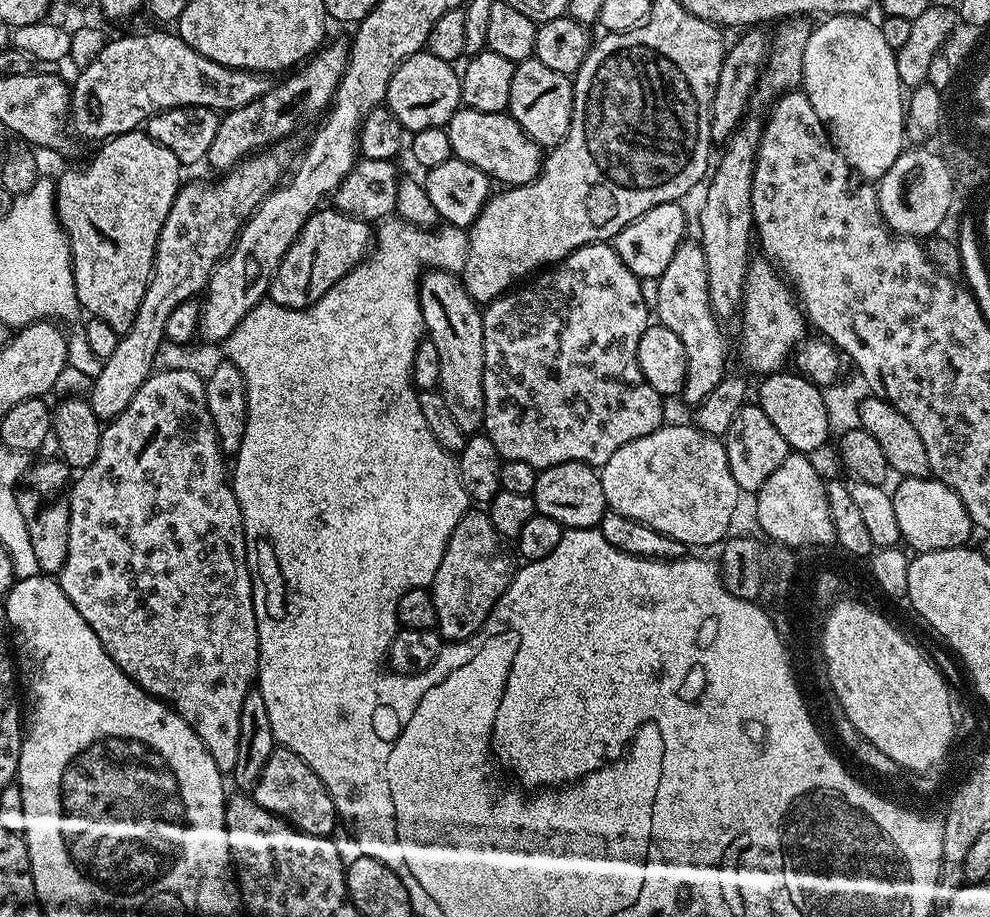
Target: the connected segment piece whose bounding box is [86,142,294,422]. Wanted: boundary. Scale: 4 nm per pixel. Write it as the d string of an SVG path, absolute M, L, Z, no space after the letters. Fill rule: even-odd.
M281 142L252 153L251 156L216 178L220 180L214 181L213 184L203 184L200 180L194 181L193 184L181 183L174 202L170 206L170 214L166 214L166 222L162 222L162 230L158 234L156 253L152 259L152 277L148 280L146 294L142 294L142 306L138 306L138 314L134 314L130 322L130 330L126 330L120 336L114 354L110 354L110 358L106 358L101 363L100 373L91 381L92 393L87 393L86 399L100 421L107 422L120 416L122 410L130 406L130 398L138 394L142 382L146 382L152 375L157 367L156 355L160 352L160 344L165 343L164 331L170 314L174 314L174 310L178 310L182 302L199 297L207 289L212 271L232 251L232 244L238 238L242 226L251 218L258 205L285 179L294 160L294 152L292 156L288 146L287 143Z

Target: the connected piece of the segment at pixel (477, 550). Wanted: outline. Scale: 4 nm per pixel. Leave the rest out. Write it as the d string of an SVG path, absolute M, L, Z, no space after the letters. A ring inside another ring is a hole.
M467 511L450 534L441 565L430 585L434 610L438 610L436 628L448 642L473 636L486 622L498 598L512 583L513 553L498 530L494 530L487 511L476 511L480 512Z

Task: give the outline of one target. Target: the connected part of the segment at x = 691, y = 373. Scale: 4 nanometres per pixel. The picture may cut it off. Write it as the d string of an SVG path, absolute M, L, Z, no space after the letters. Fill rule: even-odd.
M685 242L674 250L674 258L670 258L670 266L662 270L657 282L658 300L654 316L659 323L664 324L678 338L682 338L682 346L686 346L686 382L682 400L689 406L701 404L718 386L718 382L726 374L724 368L728 364L728 344L724 341L721 321L712 312L708 297L708 279L704 273L704 251L699 243Z

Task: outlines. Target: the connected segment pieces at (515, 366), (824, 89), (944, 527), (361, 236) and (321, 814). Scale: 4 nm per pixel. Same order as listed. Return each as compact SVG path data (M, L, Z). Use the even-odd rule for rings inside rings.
M611 243L587 244L574 250L559 264L533 275L523 286L505 292L483 309L485 366L482 385L485 390L485 416L482 432L490 438L490 442L494 442L494 450L498 450L501 461L530 462L530 466L534 466L537 470L558 466L562 462L603 466L606 462L610 462L616 451L626 446L626 442L634 442L634 438L642 438L665 423L665 401L654 390L654 386L646 382L638 366L638 338L642 338L650 323L650 309L643 302L639 290L640 279L641 277L629 270L626 262L622 262L622 258L618 258Z
M860 16L821 19L813 27L810 42L806 42L802 91L810 98L810 106L814 106L814 114L823 122L833 146L859 176L879 182L886 170L898 162L906 147L906 96L898 78L895 51L886 46L878 24L871 24Z
M931 475L922 478L905 476L899 483L897 488L891 489L894 515L898 517L900 539L913 553L963 548L971 541L968 539L974 533L972 519L966 506L962 506L962 498L958 498L950 486Z
M332 206L321 207L313 212L312 217L304 223L298 238L294 238L290 250L286 250L282 262L278 262L278 270L268 287L267 299L283 308L309 308L311 304L323 298L326 290L334 286L334 282L338 282L346 273L354 270L354 266L364 259L373 240L374 232L369 221L359 220L344 212L338 212Z
M277 747L270 754L266 766L262 766L262 774L250 795L254 803L262 806L262 810L273 812L275 816L287 818L292 827L299 832L315 836L332 836L335 833L338 817L336 807L318 774L298 758L289 748Z

